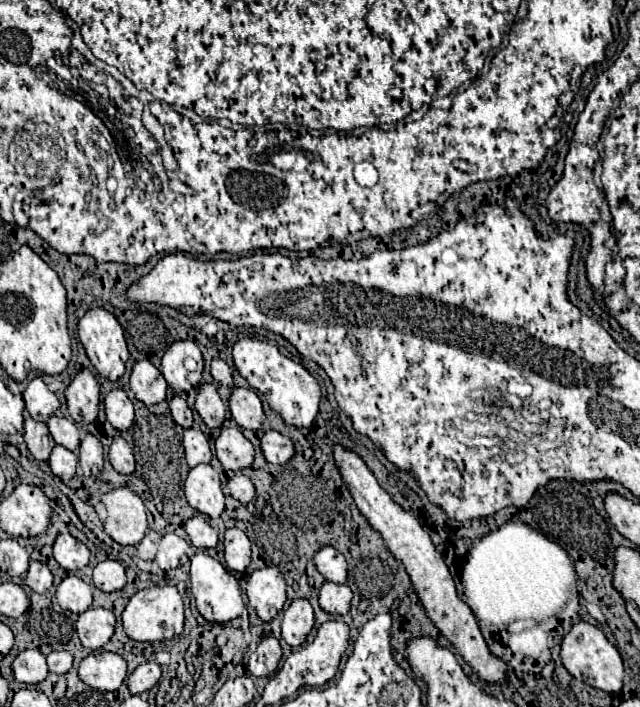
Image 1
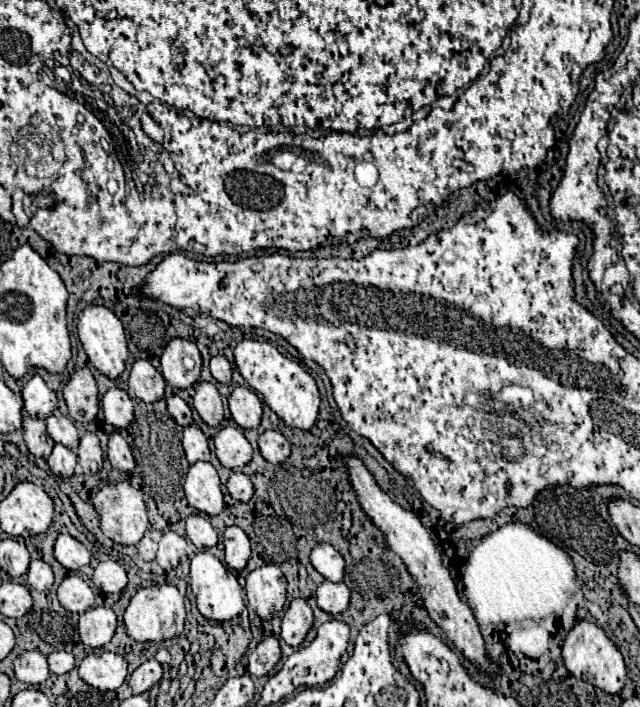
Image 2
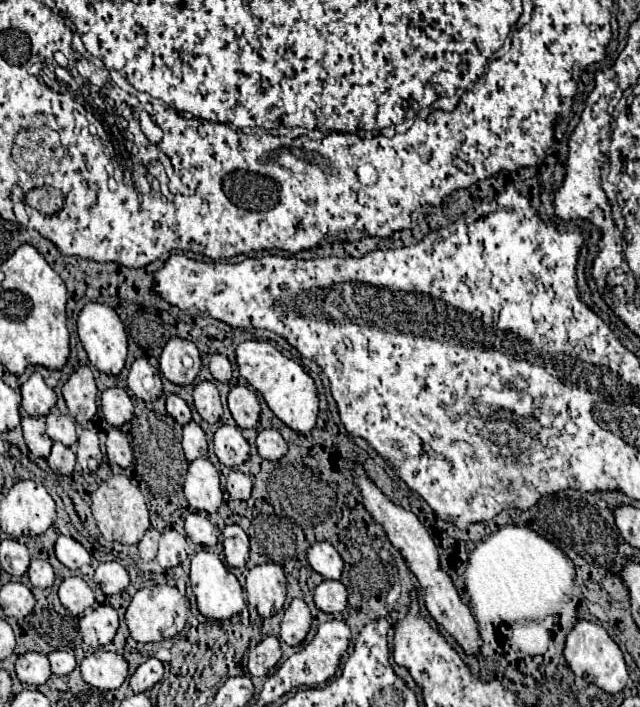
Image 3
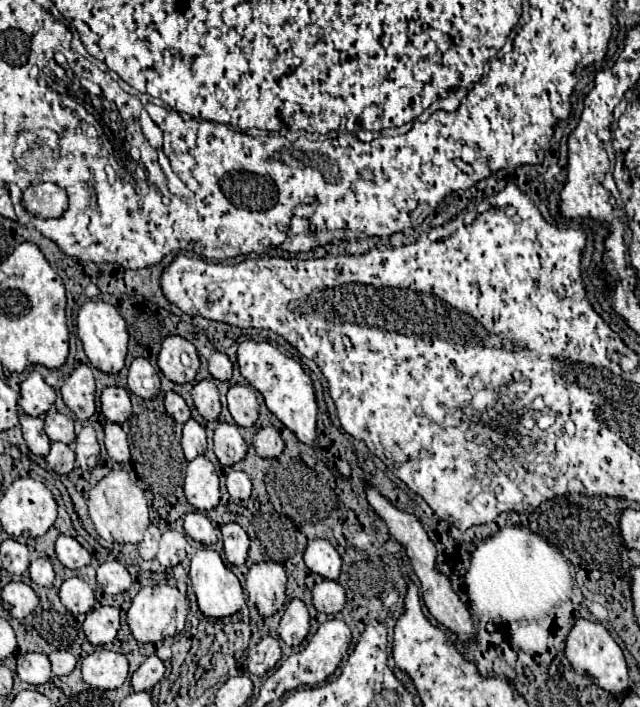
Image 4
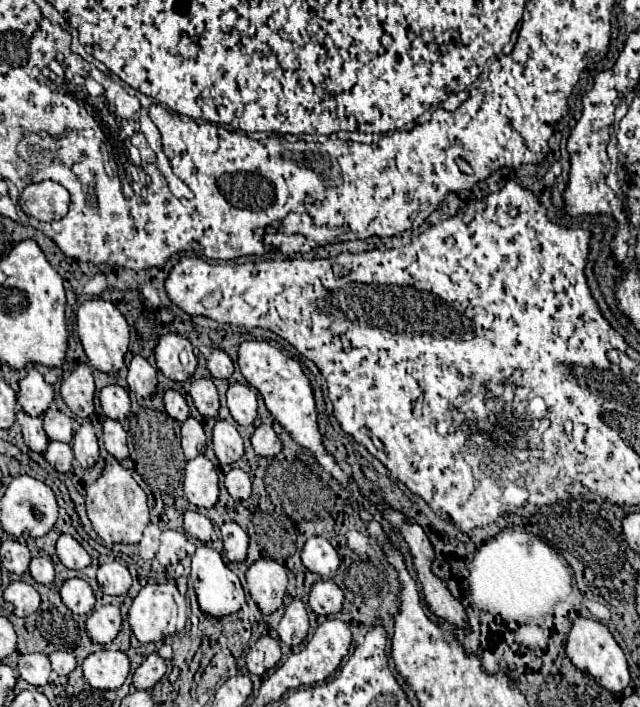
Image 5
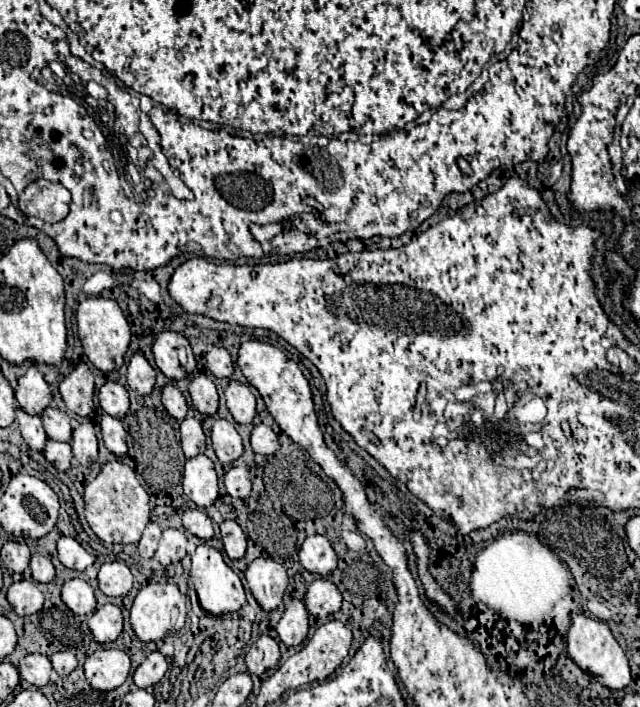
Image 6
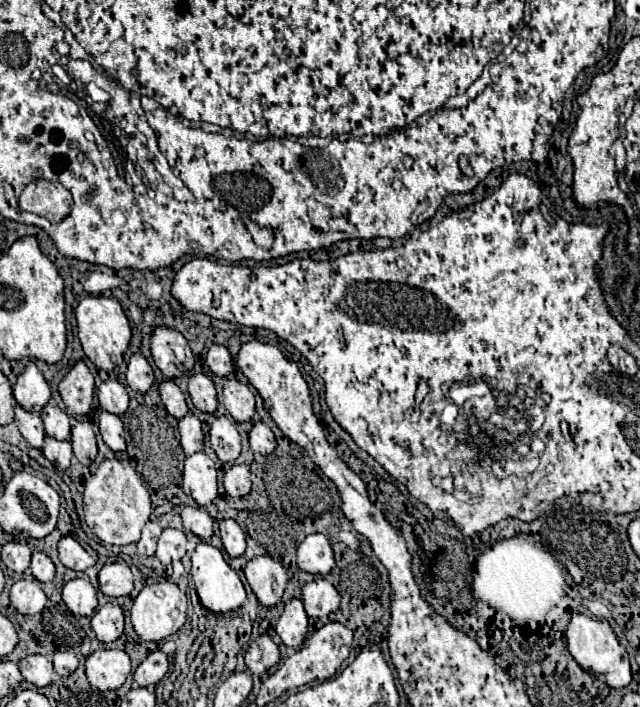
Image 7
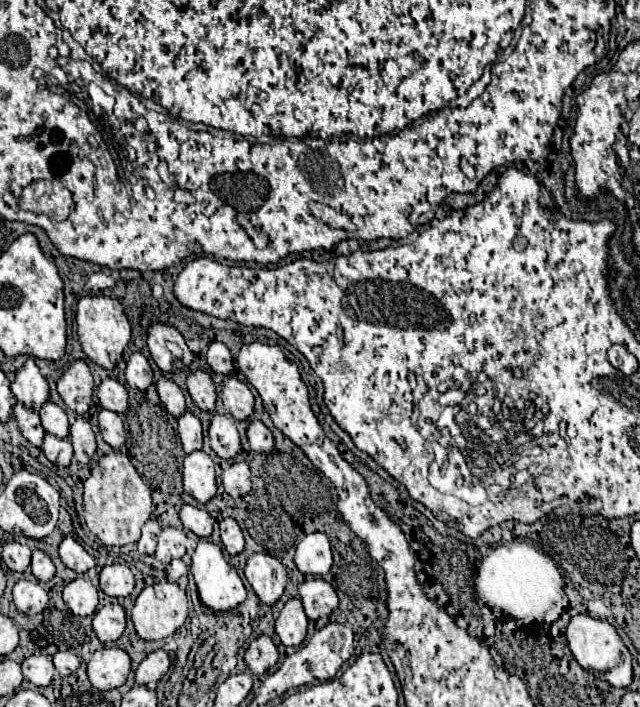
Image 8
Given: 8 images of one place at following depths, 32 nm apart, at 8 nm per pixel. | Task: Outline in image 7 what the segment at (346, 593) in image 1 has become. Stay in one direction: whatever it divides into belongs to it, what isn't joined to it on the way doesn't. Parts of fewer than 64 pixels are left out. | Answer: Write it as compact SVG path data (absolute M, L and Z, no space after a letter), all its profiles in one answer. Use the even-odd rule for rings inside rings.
M316 578L302 586L302 602L310 618L328 618L328 614L338 610L340 596L328 580Z

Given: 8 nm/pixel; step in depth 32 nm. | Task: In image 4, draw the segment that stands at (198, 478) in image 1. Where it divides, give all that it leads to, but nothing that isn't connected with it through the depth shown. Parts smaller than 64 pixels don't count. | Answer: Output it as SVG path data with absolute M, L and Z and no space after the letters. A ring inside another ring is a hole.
M198 456L196 460L188 462L184 478L184 494L188 502L198 510L212 510L220 502L218 474L208 458Z

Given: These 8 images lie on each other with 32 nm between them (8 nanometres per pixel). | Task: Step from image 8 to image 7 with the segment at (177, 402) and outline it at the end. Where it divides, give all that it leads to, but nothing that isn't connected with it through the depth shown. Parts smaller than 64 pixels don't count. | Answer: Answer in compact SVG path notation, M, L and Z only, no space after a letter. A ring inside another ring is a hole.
M162 380L162 382L158 384L158 390L160 390L160 398L162 398L166 410L168 410L174 418L182 418L182 416L188 412L184 394L182 394L182 390L180 390L172 380Z

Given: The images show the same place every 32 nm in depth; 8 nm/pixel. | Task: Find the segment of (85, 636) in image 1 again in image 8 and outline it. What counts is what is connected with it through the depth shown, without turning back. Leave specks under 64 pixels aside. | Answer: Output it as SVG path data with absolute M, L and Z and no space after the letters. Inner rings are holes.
M106 604L94 614L92 628L100 642L116 642L126 630L126 612L120 604Z

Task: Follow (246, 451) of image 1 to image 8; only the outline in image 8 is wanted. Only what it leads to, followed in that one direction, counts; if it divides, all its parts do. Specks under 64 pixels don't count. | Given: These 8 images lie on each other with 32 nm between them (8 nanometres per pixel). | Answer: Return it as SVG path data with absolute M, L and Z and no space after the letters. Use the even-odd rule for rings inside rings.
M214 414L210 428L208 428L208 436L210 436L210 446L212 450L224 458L230 460L236 456L236 452L240 450L240 436L236 426L224 416L224 414Z

